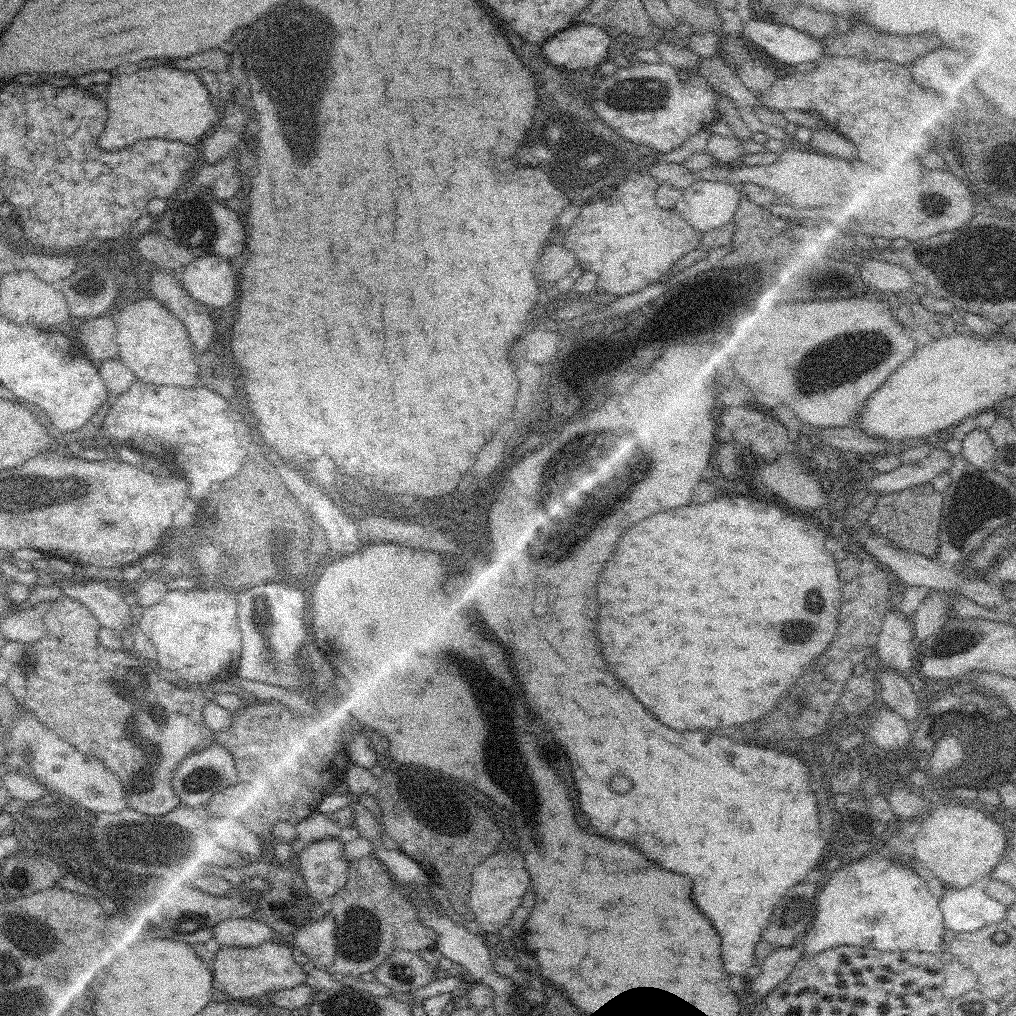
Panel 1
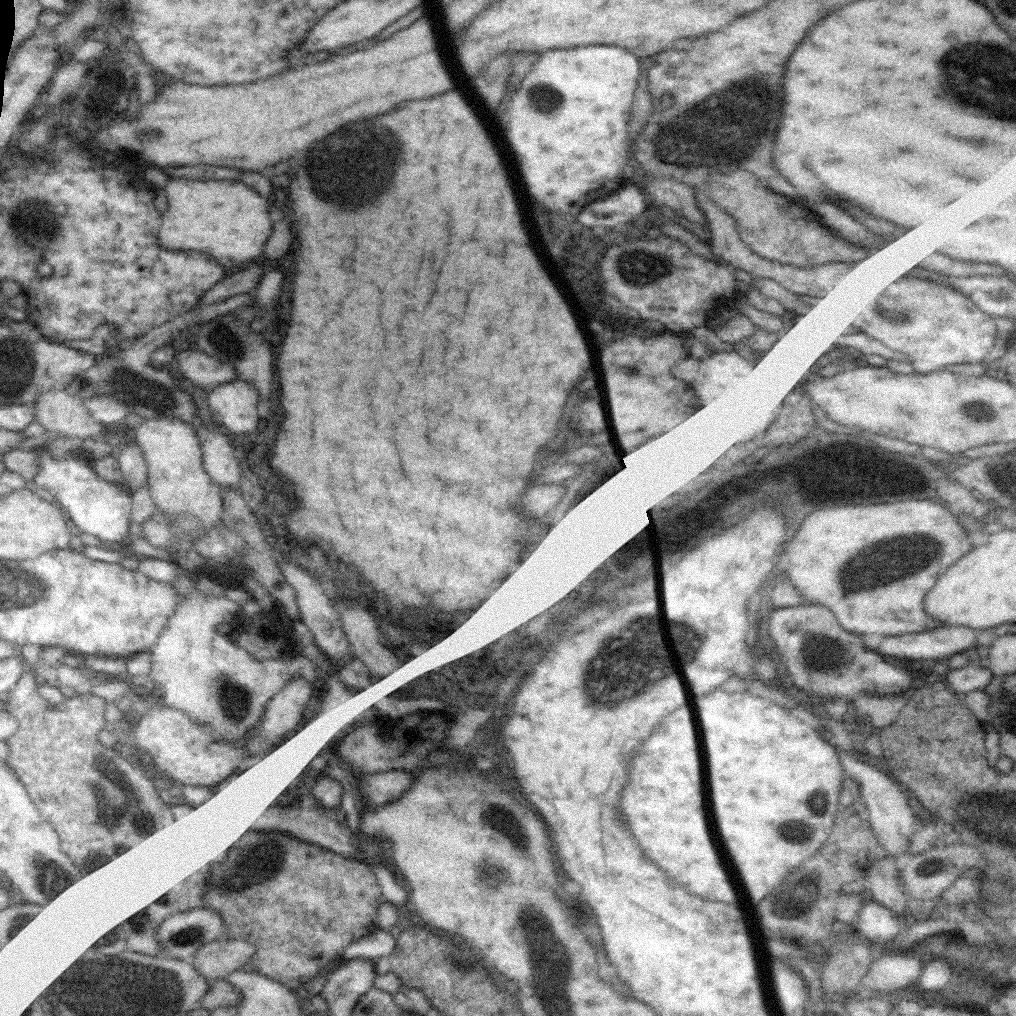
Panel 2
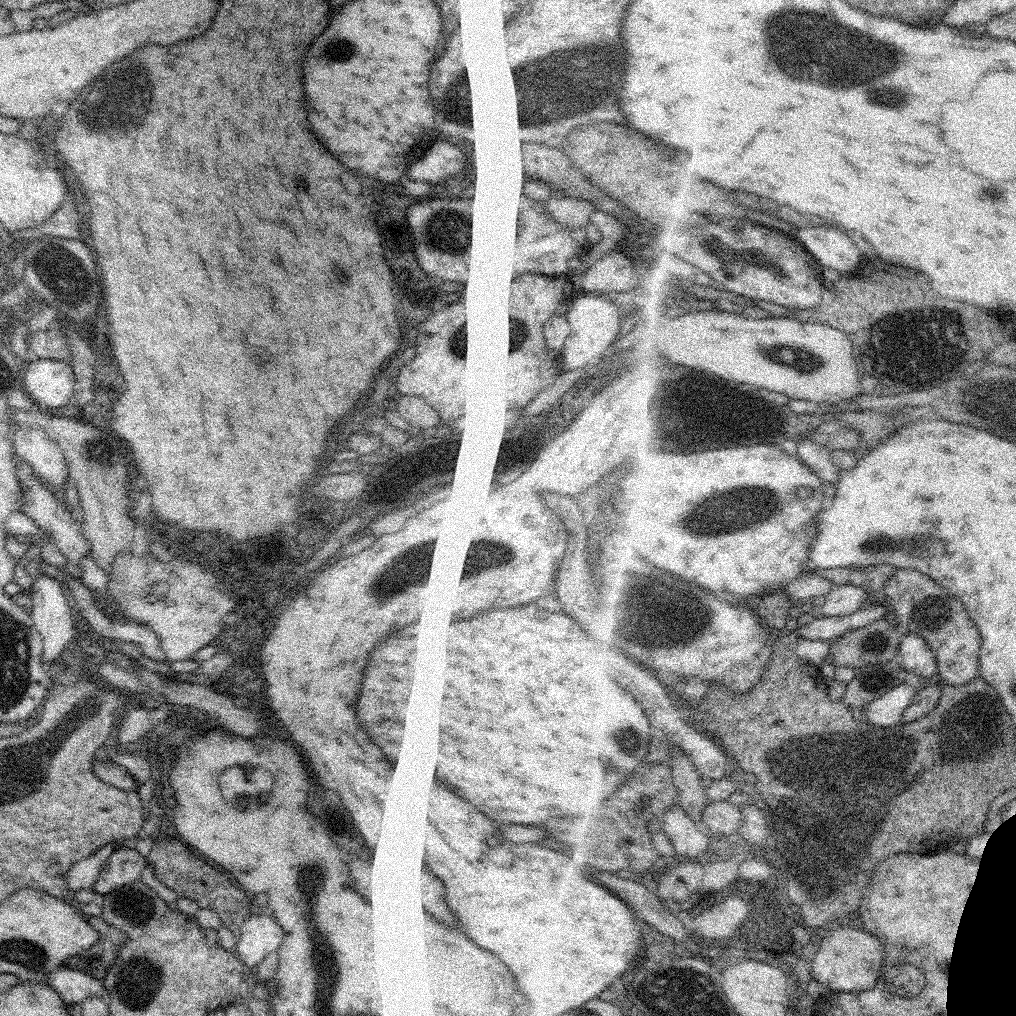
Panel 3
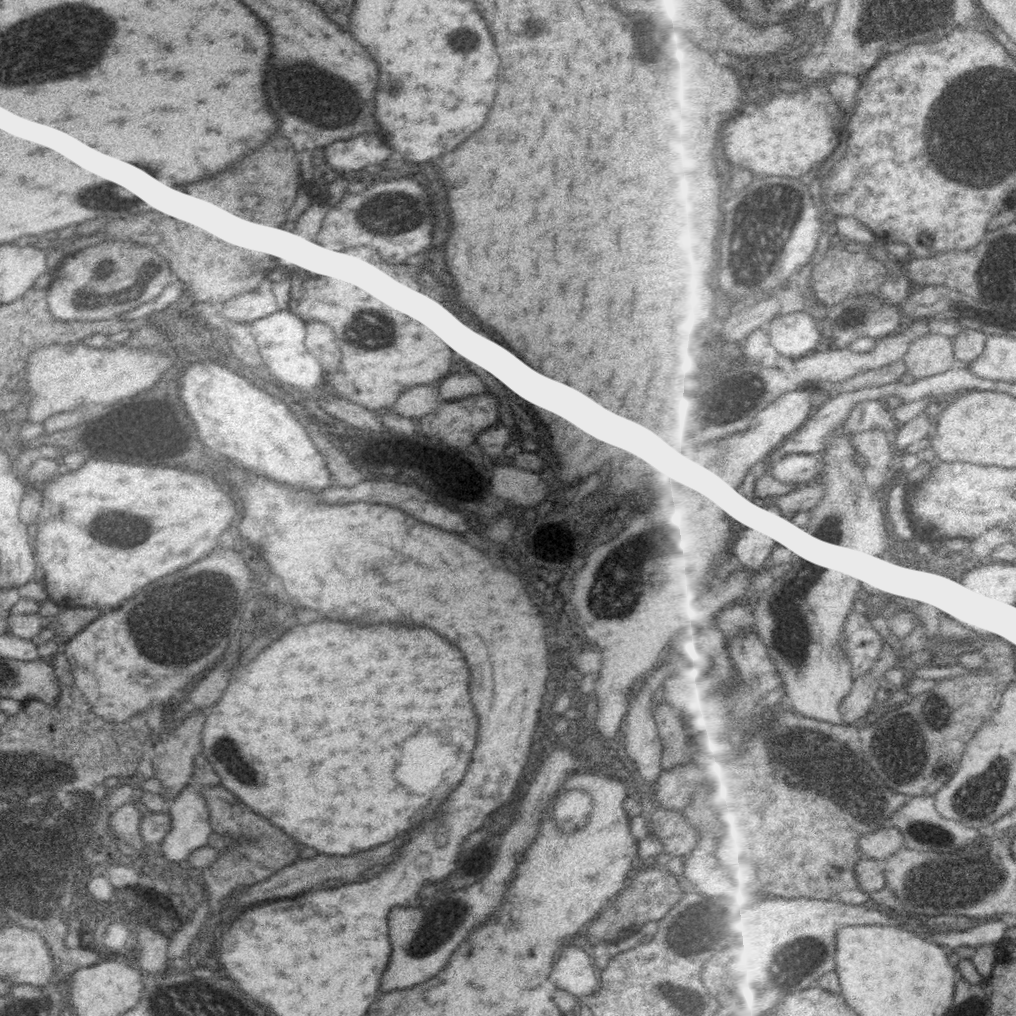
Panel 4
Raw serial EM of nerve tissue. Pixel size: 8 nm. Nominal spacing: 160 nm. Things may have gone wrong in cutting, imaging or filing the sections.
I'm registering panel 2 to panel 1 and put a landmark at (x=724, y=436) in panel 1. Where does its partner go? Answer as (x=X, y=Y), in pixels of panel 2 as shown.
(x=761, y=634)

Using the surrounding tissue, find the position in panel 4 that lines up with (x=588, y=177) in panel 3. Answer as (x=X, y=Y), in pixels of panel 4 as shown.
(x=275, y=180)

